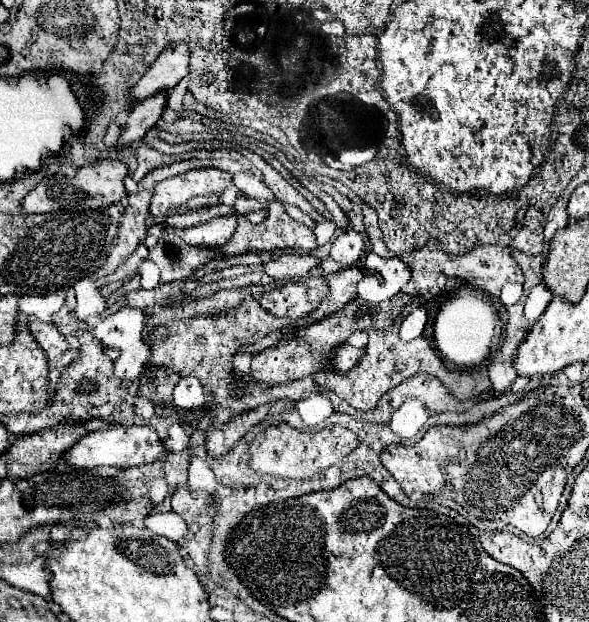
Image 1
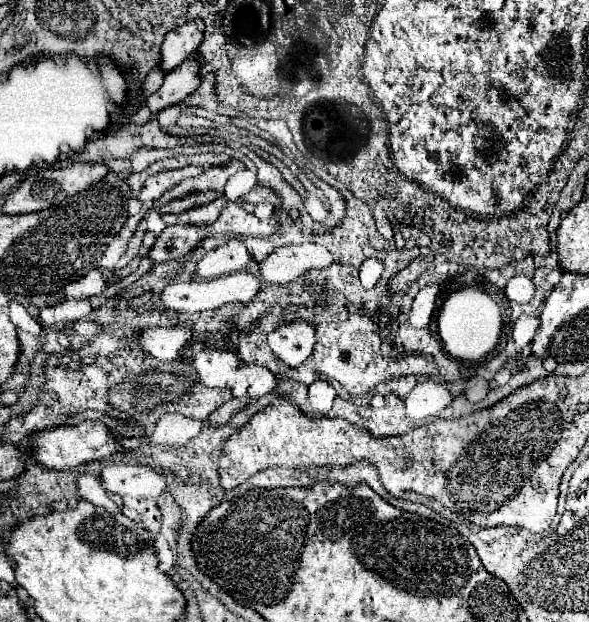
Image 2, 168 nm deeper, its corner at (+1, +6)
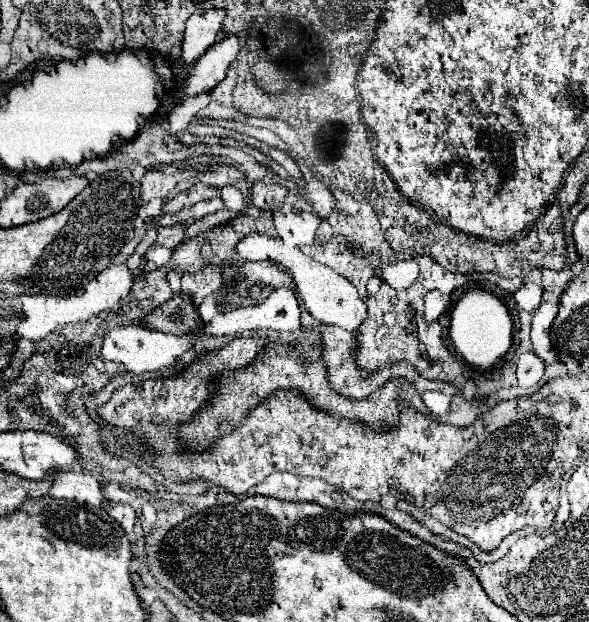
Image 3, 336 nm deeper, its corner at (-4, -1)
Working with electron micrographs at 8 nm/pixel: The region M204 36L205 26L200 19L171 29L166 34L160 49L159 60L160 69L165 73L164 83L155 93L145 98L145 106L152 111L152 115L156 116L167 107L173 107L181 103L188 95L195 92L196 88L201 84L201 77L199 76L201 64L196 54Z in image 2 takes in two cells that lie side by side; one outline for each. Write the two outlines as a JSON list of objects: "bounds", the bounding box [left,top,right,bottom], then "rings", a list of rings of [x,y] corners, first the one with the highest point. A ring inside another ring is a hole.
[{"bounds":[160,19,205,73],"rings":[[[200,19],[171,29],[166,34],[160,49],[160,69],[168,73],[191,59],[197,54],[198,46],[204,36],[205,26]]]},{"bounds":[145,55,201,116],"rings":[[[195,55],[173,71],[165,73],[162,86],[145,98],[145,106],[152,111],[152,115],[156,116],[167,107],[181,103],[188,95],[195,92],[201,84],[200,67],[199,57]]]}]

